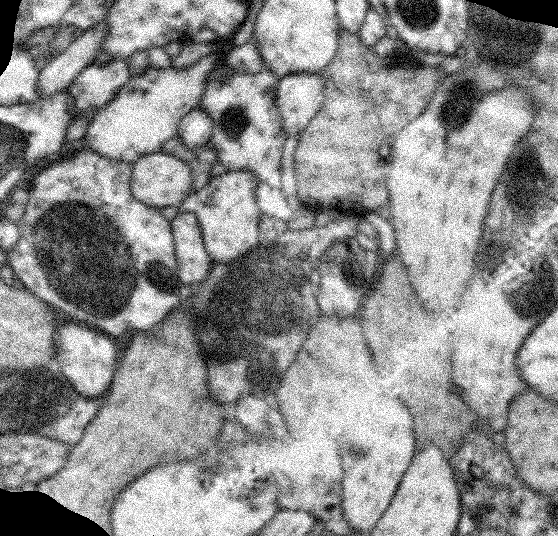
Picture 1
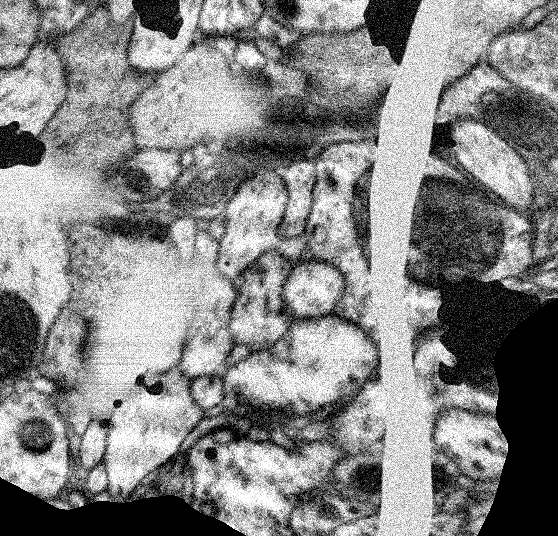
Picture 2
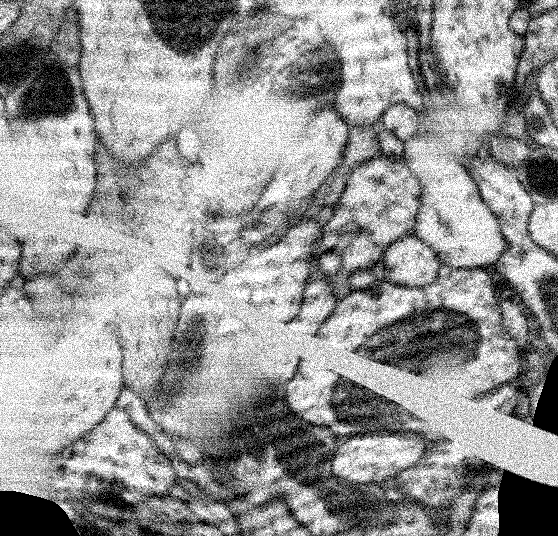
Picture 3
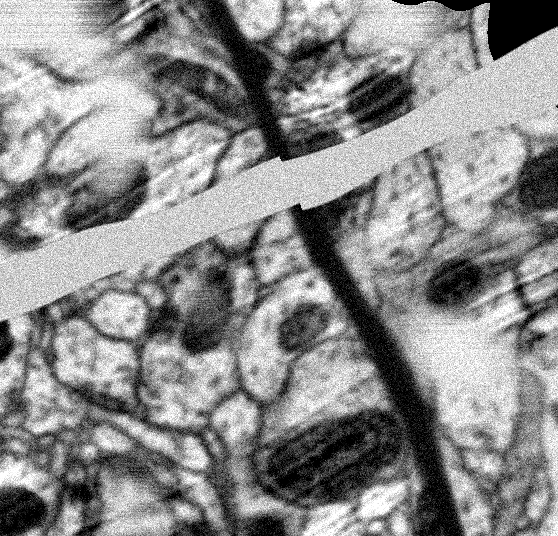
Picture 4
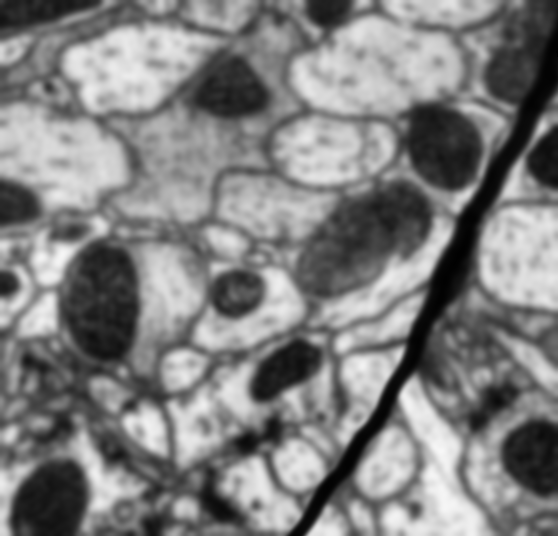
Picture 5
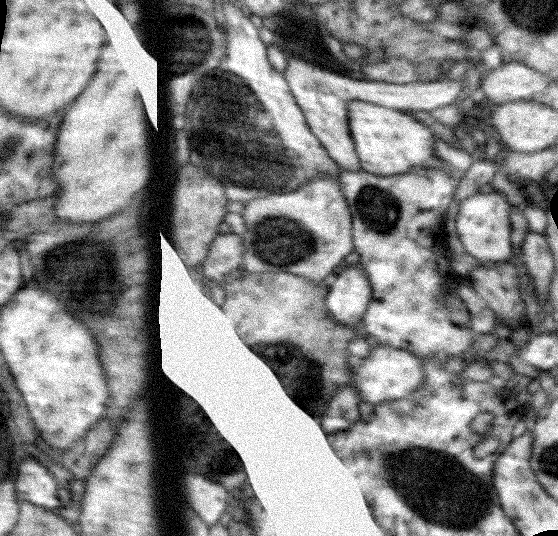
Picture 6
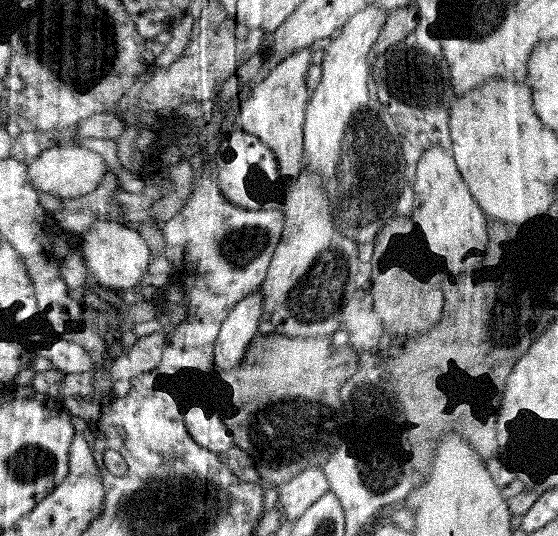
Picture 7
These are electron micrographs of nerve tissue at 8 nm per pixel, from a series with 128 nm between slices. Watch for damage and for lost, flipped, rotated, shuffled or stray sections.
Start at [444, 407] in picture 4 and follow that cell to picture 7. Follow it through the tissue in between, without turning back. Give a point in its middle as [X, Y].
[540, 397]

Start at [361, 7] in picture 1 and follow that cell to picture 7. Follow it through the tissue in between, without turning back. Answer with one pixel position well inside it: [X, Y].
[296, 495]

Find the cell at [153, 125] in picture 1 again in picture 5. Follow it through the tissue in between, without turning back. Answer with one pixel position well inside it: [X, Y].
[246, 491]

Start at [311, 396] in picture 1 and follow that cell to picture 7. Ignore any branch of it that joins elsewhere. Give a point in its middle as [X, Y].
[406, 292]

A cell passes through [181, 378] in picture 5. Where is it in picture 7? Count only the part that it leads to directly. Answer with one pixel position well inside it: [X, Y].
[241, 326]

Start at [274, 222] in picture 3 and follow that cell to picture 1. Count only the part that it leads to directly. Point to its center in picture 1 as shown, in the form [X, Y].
[299, 96]

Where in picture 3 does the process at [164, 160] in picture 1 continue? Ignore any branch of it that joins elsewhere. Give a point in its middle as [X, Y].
[410, 261]

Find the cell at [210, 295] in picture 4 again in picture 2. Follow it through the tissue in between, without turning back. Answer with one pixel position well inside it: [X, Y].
[256, 318]

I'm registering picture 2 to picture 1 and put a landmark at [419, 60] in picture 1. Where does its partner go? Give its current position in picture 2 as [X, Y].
[45, 388]

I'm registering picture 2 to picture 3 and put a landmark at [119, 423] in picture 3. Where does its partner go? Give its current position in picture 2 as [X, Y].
[209, 29]

